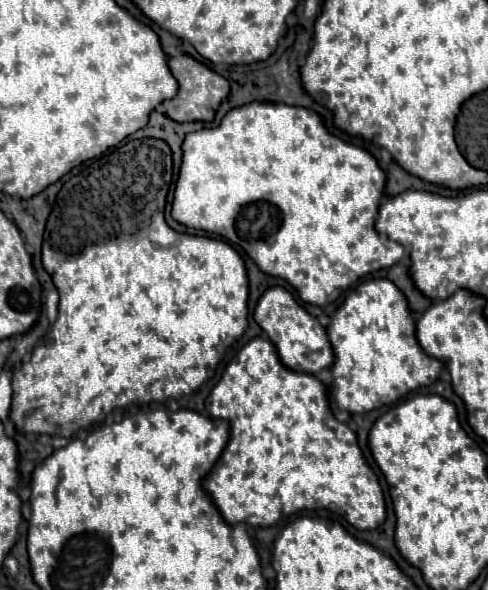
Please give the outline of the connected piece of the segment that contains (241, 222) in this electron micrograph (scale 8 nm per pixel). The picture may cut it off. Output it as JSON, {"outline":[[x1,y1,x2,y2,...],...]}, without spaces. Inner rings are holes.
{"outline":[[253,101,253,103,247,103,243,107,231,109,223,117,219,127,201,129,201,131,189,133,185,137,185,141,183,141,183,165,181,165,179,181,177,181,177,187,175,187,175,199,173,199,173,217,187,227,203,229,207,233,213,233,213,235,229,241,235,247,241,247,259,265,261,271,289,281,299,291,299,297,305,303,325,305,325,303,339,299,339,297,333,297,333,295,343,293,363,275,379,271,379,269,387,269,387,267,395,265,403,255,407,255,405,249,399,243,395,243,387,237,381,237,375,229,375,221,377,221,377,213,379,213,379,201,381,201,381,195,385,191,385,183,387,183,387,175,379,167,377,159,367,149,331,135,325,127,321,115,317,115,315,111,309,111,305,107,285,105,285,103,261,103,261,101,257,103,257,101]]}

